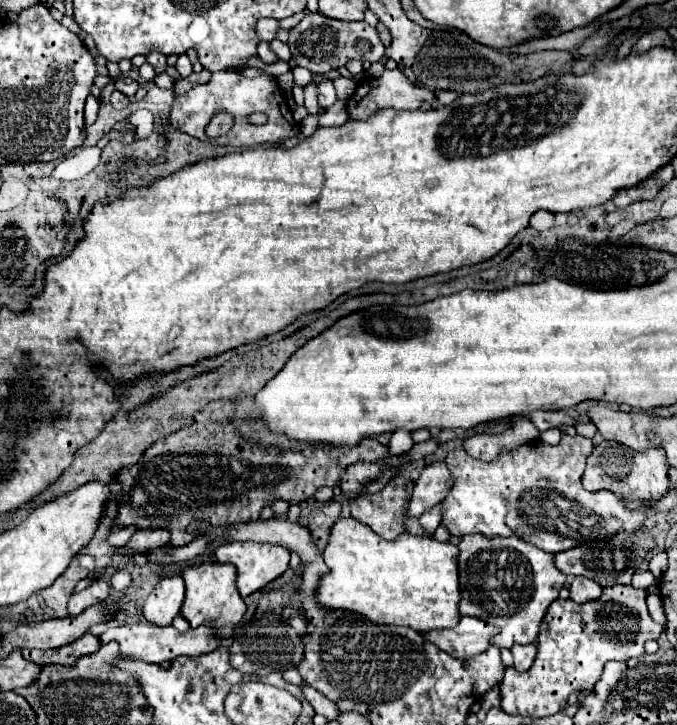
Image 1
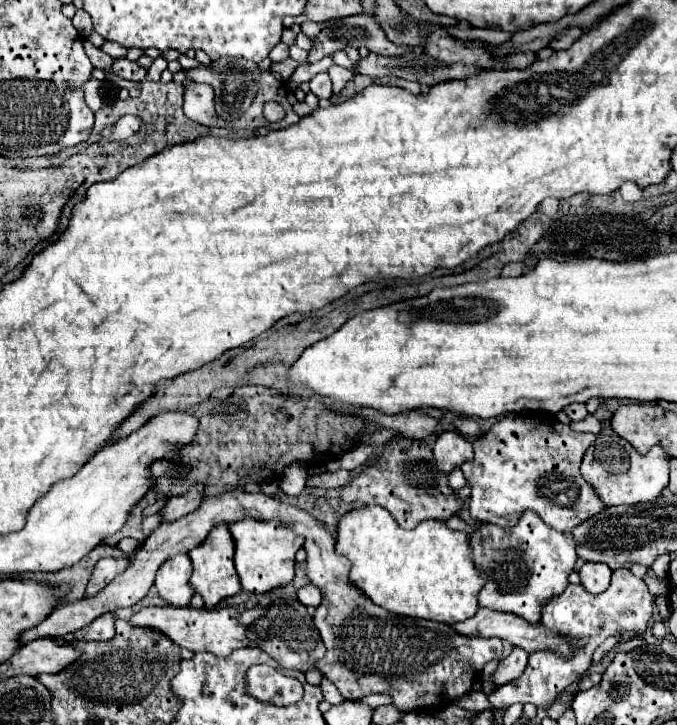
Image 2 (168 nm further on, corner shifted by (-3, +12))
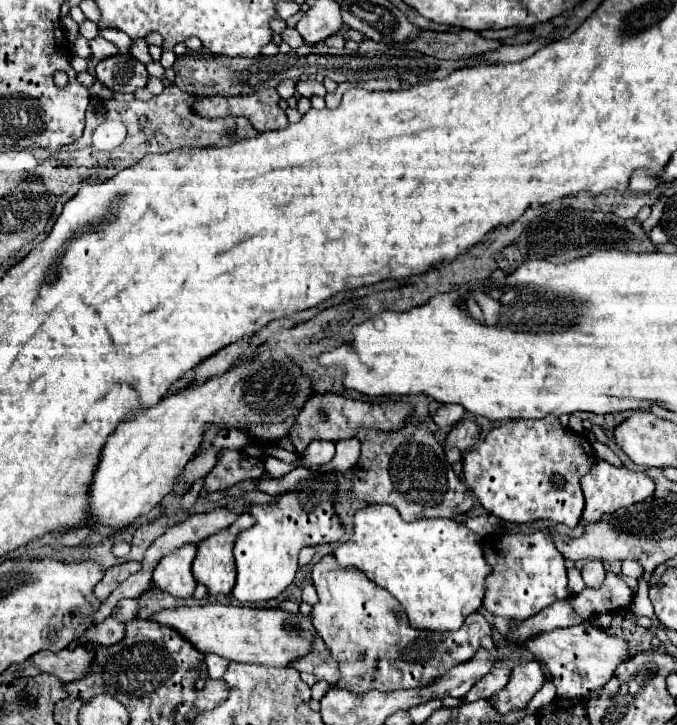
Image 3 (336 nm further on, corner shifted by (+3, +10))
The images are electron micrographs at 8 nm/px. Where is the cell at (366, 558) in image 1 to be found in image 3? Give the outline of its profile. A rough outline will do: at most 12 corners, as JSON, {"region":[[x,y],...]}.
{"region":[[353,518],[341,566],[389,590],[409,624],[449,632],[491,572],[457,520]]}

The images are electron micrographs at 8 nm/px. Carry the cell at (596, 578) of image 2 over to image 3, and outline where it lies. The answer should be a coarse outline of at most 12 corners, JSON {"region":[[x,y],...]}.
{"region":[[589,560],[583,580],[589,588],[601,586],[605,568],[601,560]]}

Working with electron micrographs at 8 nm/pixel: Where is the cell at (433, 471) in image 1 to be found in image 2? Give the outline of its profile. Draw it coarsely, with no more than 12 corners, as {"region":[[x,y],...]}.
{"region":[[455,430],[435,440],[437,472],[471,460],[473,446]]}

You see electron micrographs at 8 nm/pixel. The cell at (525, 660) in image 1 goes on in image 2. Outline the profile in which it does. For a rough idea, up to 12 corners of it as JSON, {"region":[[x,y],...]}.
{"region":[[523,648],[499,662],[493,674],[497,686],[519,678],[529,654]]}

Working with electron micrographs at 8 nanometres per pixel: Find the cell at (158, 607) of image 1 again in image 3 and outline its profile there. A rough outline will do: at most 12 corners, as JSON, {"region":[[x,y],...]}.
{"region":[[197,544],[165,556],[153,584],[171,596],[191,598],[197,586],[191,564]]}

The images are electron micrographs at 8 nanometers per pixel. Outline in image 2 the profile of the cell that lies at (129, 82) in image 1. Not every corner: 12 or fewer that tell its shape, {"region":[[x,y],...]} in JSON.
{"region":[[127,58],[115,60],[111,72],[133,82],[145,80],[147,70]]}

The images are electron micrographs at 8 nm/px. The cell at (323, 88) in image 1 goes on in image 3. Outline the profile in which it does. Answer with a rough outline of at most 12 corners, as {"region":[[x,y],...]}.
{"region":[[299,80],[299,96],[325,96],[325,86],[317,80]]}

